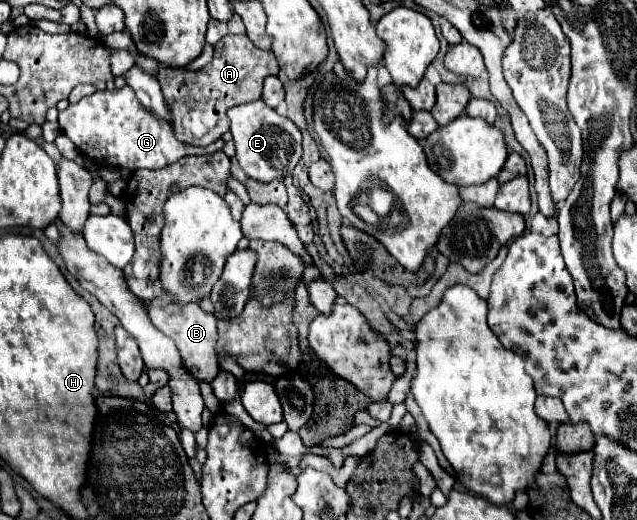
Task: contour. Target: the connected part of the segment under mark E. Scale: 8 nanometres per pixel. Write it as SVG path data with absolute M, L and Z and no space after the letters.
M263 100L235 106L227 112L230 119L230 132L237 146L237 160L243 172L257 182L271 182L275 178L285 178L293 174L293 168L301 160L301 132L285 116L279 116Z

